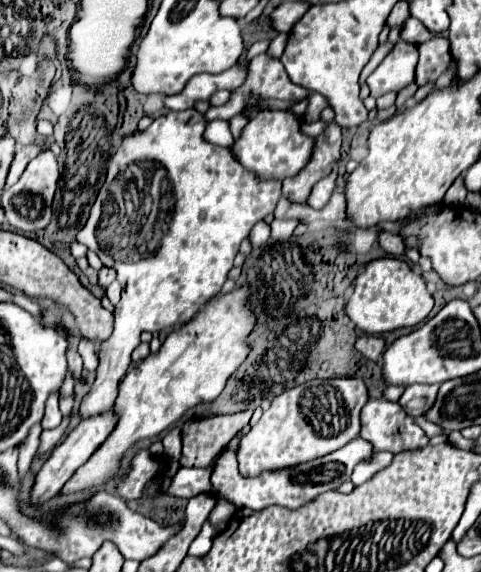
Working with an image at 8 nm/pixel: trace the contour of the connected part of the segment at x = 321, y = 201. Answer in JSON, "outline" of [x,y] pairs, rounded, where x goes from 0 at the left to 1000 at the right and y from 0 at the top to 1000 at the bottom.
{"outline":[[[699,285],[692,290],[688,304],[684,304],[680,311],[663,315],[663,318],[651,325],[651,336],[647,336],[642,346],[638,346],[638,357],[642,357],[647,364],[663,367],[663,364],[672,364],[672,360],[680,357],[680,350],[684,350],[684,343],[688,343],[688,336],[692,336],[696,329],[696,315],[703,308],[703,297],[705,287]]]}

